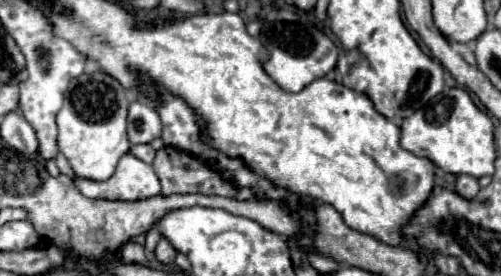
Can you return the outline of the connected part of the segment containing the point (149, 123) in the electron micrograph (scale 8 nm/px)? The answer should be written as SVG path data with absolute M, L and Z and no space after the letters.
M132 102L128 110L128 138L130 144L150 144L162 136L162 124L156 110L140 102Z

